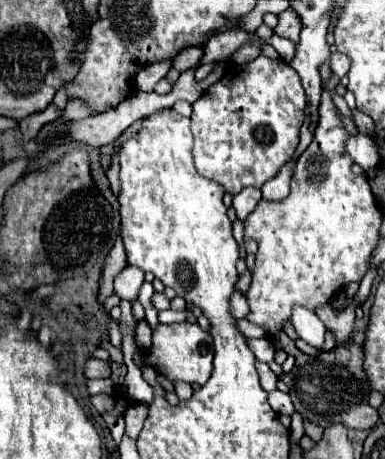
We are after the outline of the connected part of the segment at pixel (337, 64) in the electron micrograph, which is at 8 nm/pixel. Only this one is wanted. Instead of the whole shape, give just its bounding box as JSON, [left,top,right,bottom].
[330,53,350,77]

